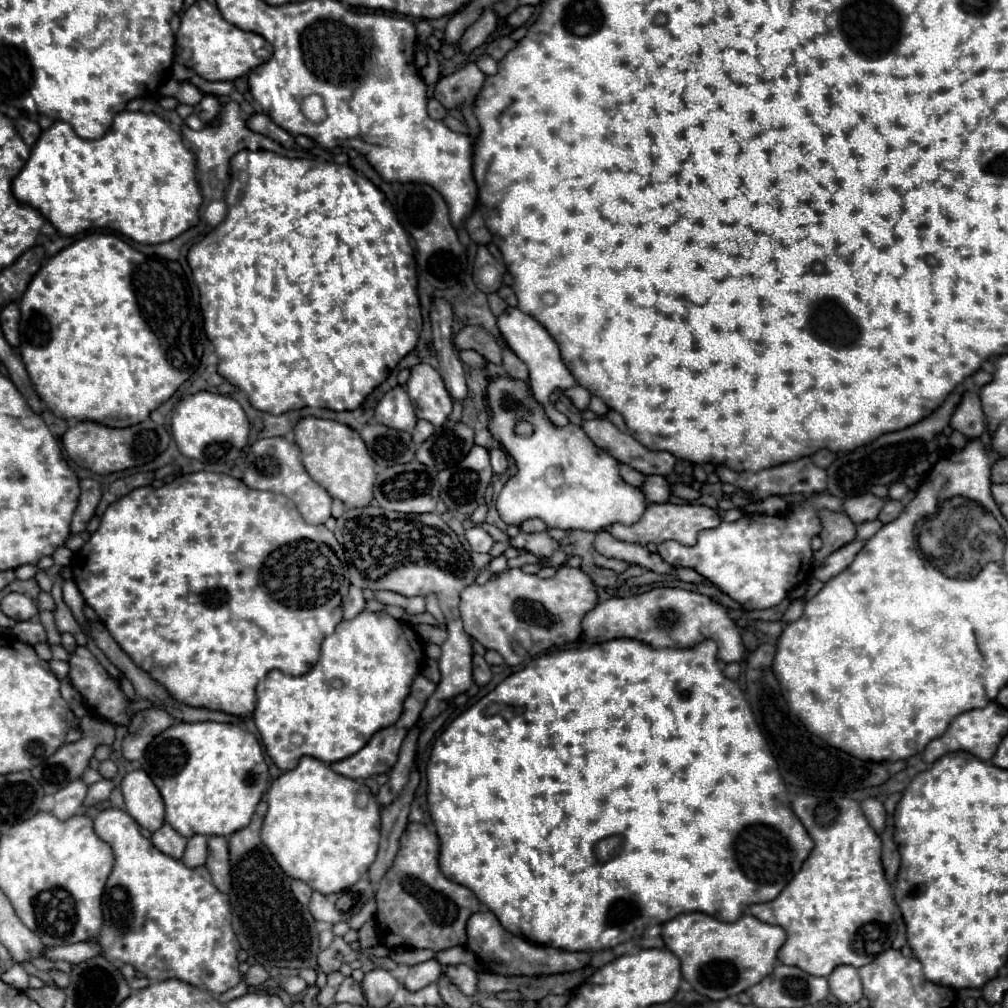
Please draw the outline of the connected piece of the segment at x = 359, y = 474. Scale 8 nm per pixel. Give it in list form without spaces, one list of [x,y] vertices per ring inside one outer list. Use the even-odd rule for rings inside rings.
[[[303,418],[295,430],[295,442],[301,448],[303,466],[307,474],[323,486],[331,498],[341,500],[347,508],[351,506],[367,506],[373,500],[373,484],[375,484],[375,460],[367,454],[367,446],[361,436],[335,420],[319,420],[319,418]]]

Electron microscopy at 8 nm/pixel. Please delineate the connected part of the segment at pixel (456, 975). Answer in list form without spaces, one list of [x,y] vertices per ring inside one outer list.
[[[457,964],[457,966],[447,966],[445,968],[447,976],[459,986],[459,990],[465,994],[465,996],[473,996],[477,992],[477,972],[467,966],[467,964]]]

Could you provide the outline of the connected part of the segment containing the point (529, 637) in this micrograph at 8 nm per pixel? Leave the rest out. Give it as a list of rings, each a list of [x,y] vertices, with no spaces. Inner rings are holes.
[[[561,566],[553,578],[539,578],[537,574],[527,574],[521,568],[507,568],[495,574],[487,584],[471,584],[461,594],[461,618],[465,632],[477,638],[487,650],[499,652],[509,666],[523,664],[529,656],[541,654],[551,646],[563,646],[575,642],[581,636],[581,620],[587,612],[597,606],[597,592],[591,578],[581,568]]]

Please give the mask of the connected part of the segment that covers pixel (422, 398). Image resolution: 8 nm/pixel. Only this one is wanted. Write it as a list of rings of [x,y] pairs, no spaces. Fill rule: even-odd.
[[[417,364],[411,370],[407,394],[415,406],[417,418],[429,420],[433,426],[441,426],[451,414],[453,400],[447,394],[441,374],[429,364]]]

